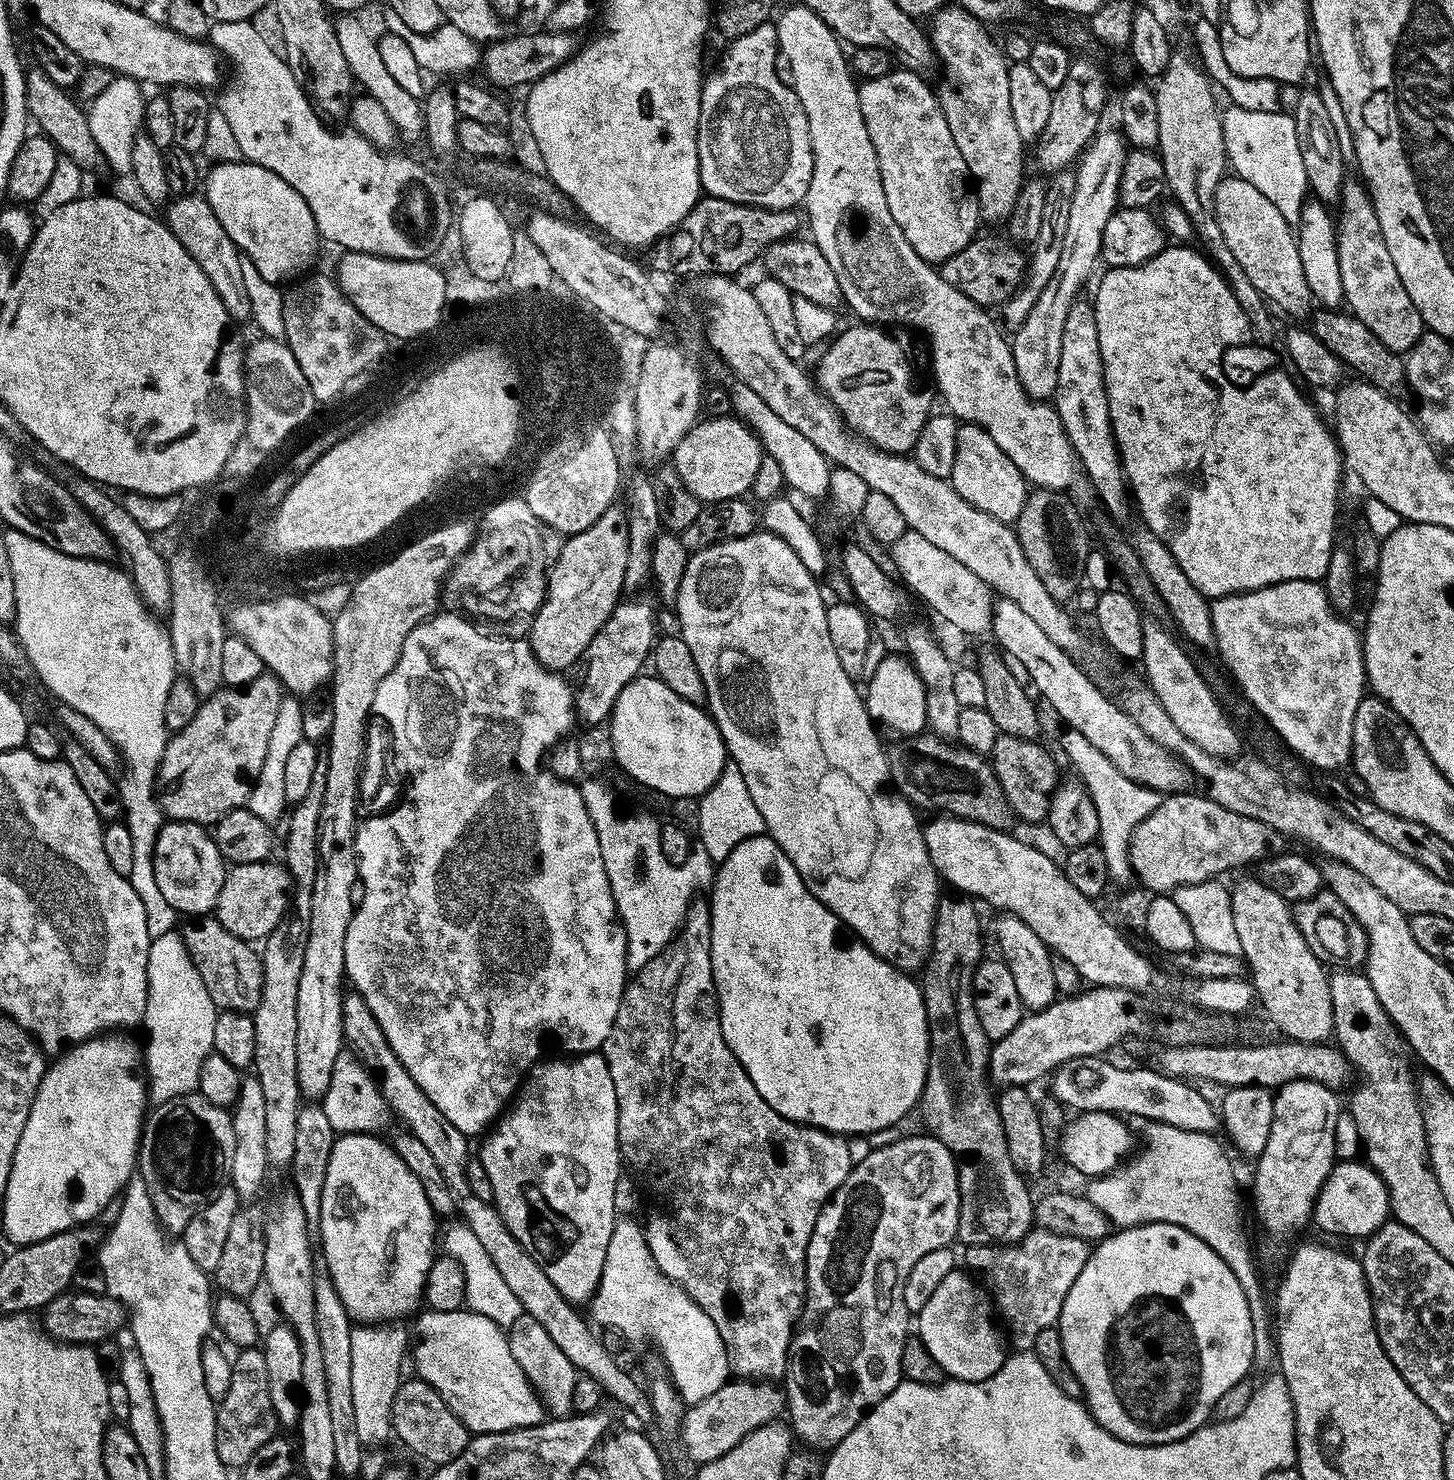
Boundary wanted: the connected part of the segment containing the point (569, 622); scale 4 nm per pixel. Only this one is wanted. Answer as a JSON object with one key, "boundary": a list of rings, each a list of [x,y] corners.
{"boundary":[[[620,506],[612,508],[596,525],[584,533],[578,533],[567,541],[560,552],[560,561],[552,564],[548,577],[548,596],[532,624],[530,643],[538,662],[549,672],[567,673],[567,668],[575,669],[586,654],[586,646],[594,642],[594,634],[610,622],[614,610],[622,602],[626,589],[626,570],[630,558],[630,538],[628,537],[628,517]]]}

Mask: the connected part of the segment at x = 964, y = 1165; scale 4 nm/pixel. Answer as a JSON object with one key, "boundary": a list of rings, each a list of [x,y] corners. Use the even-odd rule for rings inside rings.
{"boundary":[[[948,898],[941,899],[940,908],[936,911],[936,930],[932,934],[932,950],[928,953],[927,961],[922,969],[922,975],[924,975],[924,980],[922,979],[922,991],[924,993],[924,1001],[926,1002],[926,1014],[928,1015],[928,1027],[932,1030],[932,1053],[930,1054],[930,1062],[928,1063],[928,1081],[926,1082],[926,1086],[924,1087],[924,1097],[920,1099],[920,1103],[918,1105],[919,1115],[924,1115],[924,1120],[926,1123],[930,1124],[931,1135],[935,1136],[936,1139],[940,1140],[946,1147],[952,1151],[953,1156],[956,1157],[957,1161],[960,1163],[960,1234],[958,1237],[959,1243],[964,1243],[964,1246],[971,1246],[973,1248],[990,1248],[993,1246],[1015,1246],[1021,1244],[1026,1237],[1028,1237],[1029,1232],[1033,1231],[1034,1228],[1034,1196],[1031,1196],[1028,1193],[1028,1184],[1029,1181],[1025,1179],[1024,1176],[1020,1174],[1020,1172],[1015,1168],[1014,1162],[1011,1161],[1010,1158],[1010,1150],[1007,1149],[1007,1138],[1006,1132],[1003,1130],[1002,1118],[1000,1117],[999,1110],[997,1108],[997,1101],[992,1098],[991,1094],[984,1089],[984,1084],[986,1085],[986,1077],[989,1075],[989,1060],[991,1058],[993,1045],[987,1038],[986,1031],[982,1028],[982,1023],[979,1022],[978,1018],[978,1010],[975,1009],[975,998],[976,995],[973,992],[973,988],[975,986],[975,974],[977,970],[979,970],[982,961],[985,959],[986,954],[984,954],[984,928],[980,925],[980,912],[975,908],[977,905],[973,903],[971,899],[968,898],[956,898],[960,900],[948,900]]]}

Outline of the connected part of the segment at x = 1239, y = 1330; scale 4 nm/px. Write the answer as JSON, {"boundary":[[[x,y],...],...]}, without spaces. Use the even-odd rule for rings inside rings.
{"boundary":[[[1147,1224],[1145,1228],[1129,1228],[1109,1235],[1108,1239],[1093,1251],[1078,1282],[1074,1282],[1074,1290],[1070,1290],[1066,1298],[1058,1325],[1066,1358],[1078,1382],[1082,1382],[1084,1387],[1084,1400],[1090,1415],[1114,1438],[1147,1448],[1153,1448],[1155,1444],[1176,1444],[1200,1431],[1213,1419],[1218,1400],[1238,1383],[1249,1379],[1248,1371],[1251,1370],[1252,1359],[1256,1356],[1256,1324],[1252,1321],[1248,1296],[1249,1293],[1238,1282],[1230,1266],[1226,1266],[1226,1262],[1218,1258],[1218,1254],[1214,1254],[1214,1250],[1206,1246],[1206,1242],[1194,1238],[1194,1234],[1178,1226]]]}

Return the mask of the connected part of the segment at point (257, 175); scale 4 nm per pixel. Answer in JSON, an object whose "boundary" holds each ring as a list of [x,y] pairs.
{"boundary":[[[219,163],[212,169],[214,170],[209,176],[207,173],[204,182],[204,197],[210,202],[211,209],[217,215],[218,222],[222,223],[226,234],[230,236],[230,240],[252,261],[264,281],[280,286],[286,280],[296,280],[309,273],[318,256],[320,244],[322,245],[322,234],[309,203],[284,179],[257,164]]]}

